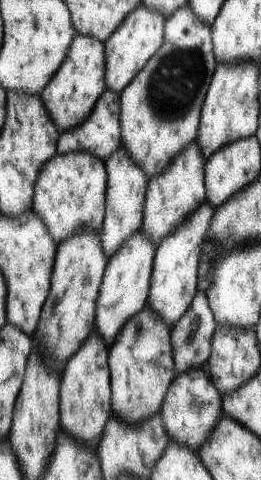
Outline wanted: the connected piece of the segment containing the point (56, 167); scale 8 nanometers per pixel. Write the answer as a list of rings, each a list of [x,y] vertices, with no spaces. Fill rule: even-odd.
[[[75,151],[67,155],[55,154],[53,159],[49,159],[41,167],[35,191],[33,211],[41,216],[57,245],[83,229],[91,233],[100,231],[105,219],[107,191],[107,172],[101,159],[87,151]]]

